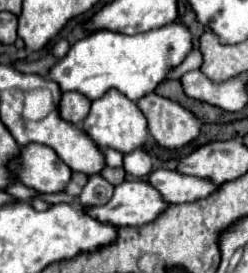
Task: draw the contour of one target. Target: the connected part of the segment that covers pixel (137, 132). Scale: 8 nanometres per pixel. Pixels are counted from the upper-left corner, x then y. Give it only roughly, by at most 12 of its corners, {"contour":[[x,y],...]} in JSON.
{"contour":[[111,89],[91,101],[83,131],[99,147],[131,153],[147,119]]}

